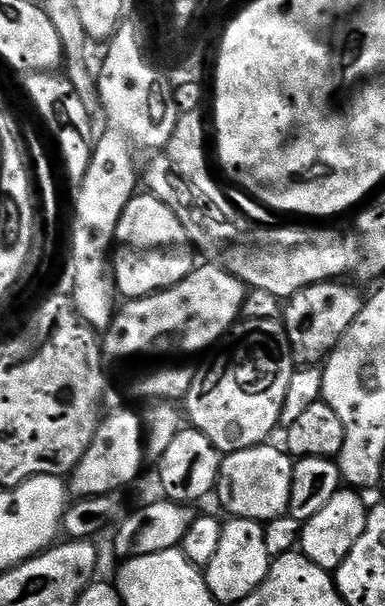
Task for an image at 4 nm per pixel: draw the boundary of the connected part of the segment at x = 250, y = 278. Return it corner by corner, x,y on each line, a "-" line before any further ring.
160,151
149,157
152,158
149,159
148,166
145,169
143,166
142,169
143,188
162,203
166,203
166,207
170,207
174,215
178,215
178,223
182,223
188,240
192,242
193,250
199,256
201,253
205,262
217,265
230,275
234,275
248,289
270,291
270,295
287,299
311,285
343,278
343,273
348,273
356,264
361,264
362,249
357,238
355,237
355,241
354,238
347,237
336,229
255,229
252,227
245,231
234,227
234,223
224,220
223,217
213,215
207,208
196,209
197,198
192,188
188,186
186,179
182,179
182,175
178,175
174,163
170,163
167,152

